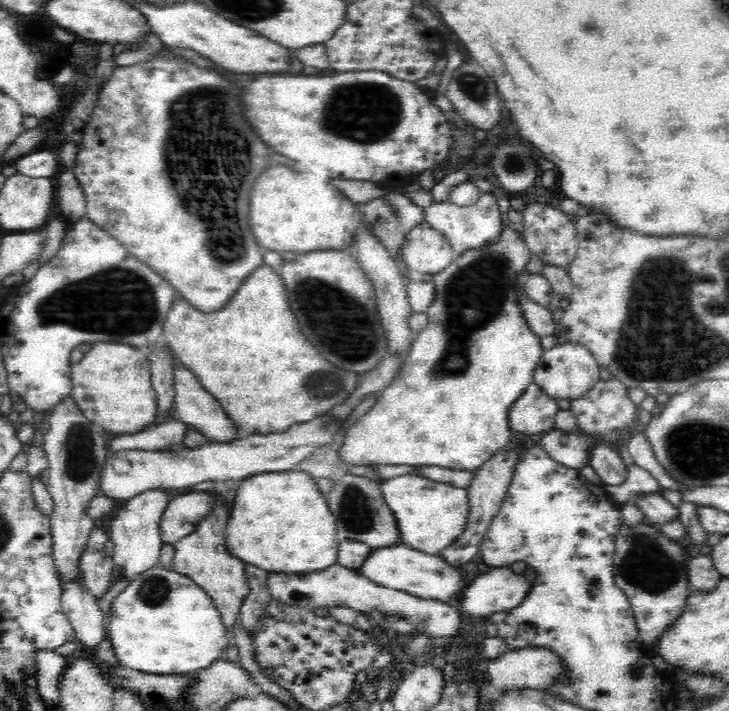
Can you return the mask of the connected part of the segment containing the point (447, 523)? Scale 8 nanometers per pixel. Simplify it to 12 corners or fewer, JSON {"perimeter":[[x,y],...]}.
{"perimeter":[[379,482],[400,542],[438,555],[462,534],[467,489]]}

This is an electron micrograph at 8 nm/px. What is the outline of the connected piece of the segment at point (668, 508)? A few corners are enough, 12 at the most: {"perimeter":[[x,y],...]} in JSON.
{"perimeter":[[659,491],[634,494],[630,501],[644,521],[658,526],[679,518]]}

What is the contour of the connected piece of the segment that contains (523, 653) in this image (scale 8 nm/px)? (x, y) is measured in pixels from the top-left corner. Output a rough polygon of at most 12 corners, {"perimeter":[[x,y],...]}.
{"perimeter":[[520,647],[491,659],[499,691],[542,691],[568,675],[548,647]]}

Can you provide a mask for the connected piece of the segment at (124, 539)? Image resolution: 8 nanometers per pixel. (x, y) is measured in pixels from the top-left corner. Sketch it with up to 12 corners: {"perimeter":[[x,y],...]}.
{"perimeter":[[144,490],[111,521],[126,580],[160,565],[159,524],[172,492]]}

